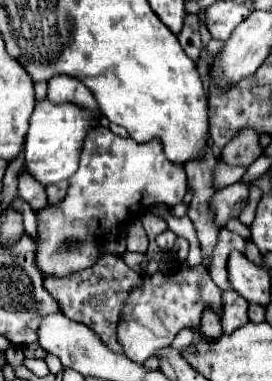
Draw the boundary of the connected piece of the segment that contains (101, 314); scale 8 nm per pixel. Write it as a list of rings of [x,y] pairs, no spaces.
[[[104,254],[88,270],[68,274],[64,278],[48,276],[44,280],[44,286],[60,302],[64,316],[68,316],[70,320],[76,320],[76,322],[84,322],[88,328],[92,328],[104,340],[104,344],[110,350],[116,350],[120,354],[122,346],[116,340],[116,328],[120,322],[124,302],[128,300],[128,290],[132,290],[132,286],[140,286],[140,282],[142,282],[142,276],[138,272],[134,272],[132,268],[128,268],[122,258]]]

